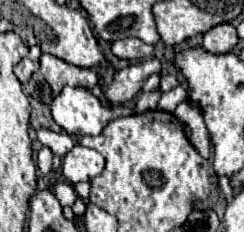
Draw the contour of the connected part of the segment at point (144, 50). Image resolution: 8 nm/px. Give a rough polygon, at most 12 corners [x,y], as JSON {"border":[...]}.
{"border":[[136,39],[112,43],[112,53],[120,59],[140,61],[150,57],[152,45]]}

